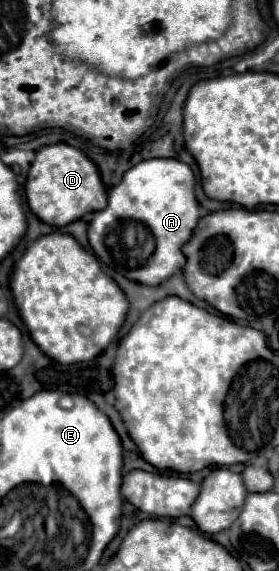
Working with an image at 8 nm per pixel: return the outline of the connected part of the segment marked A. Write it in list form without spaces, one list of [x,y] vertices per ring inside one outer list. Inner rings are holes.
[[[150,158],[132,166],[124,174],[122,182],[110,190],[108,206],[96,212],[90,220],[88,240],[98,260],[112,270],[125,274],[128,279],[146,286],[156,286],[176,274],[178,268],[182,268],[186,262],[180,248],[184,242],[188,242],[200,218],[194,186],[196,178],[192,168],[174,158]],[[118,220],[138,220],[146,224],[146,242],[130,242],[130,268],[126,264],[122,266],[122,262],[126,262],[126,254],[122,256],[120,250],[126,250],[126,228],[124,224],[120,226]]]

